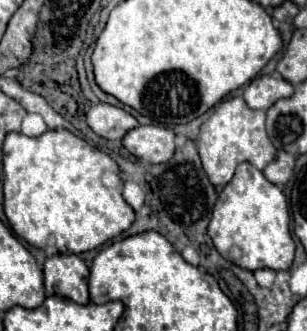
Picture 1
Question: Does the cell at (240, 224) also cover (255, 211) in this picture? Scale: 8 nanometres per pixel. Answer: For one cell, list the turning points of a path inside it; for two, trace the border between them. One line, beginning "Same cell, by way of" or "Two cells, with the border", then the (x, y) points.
Same cell, by way of (239, 218)

